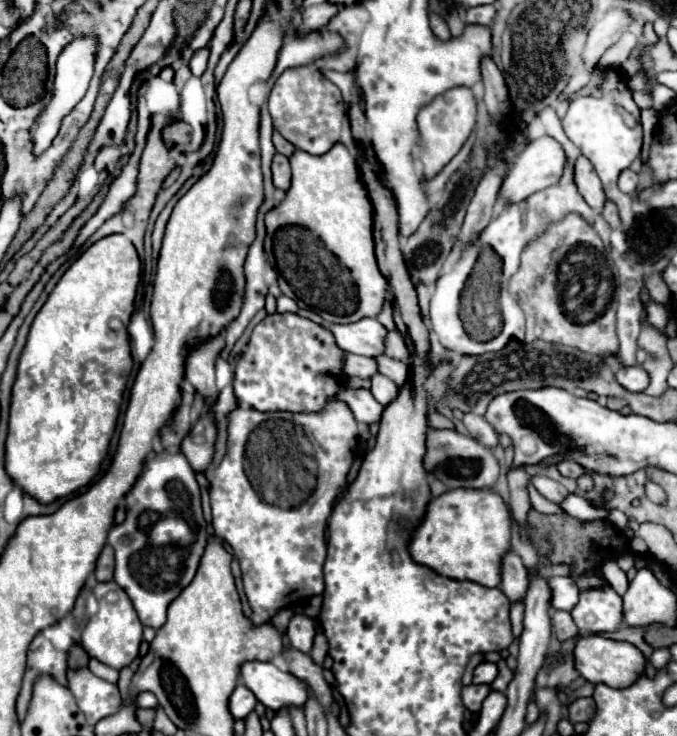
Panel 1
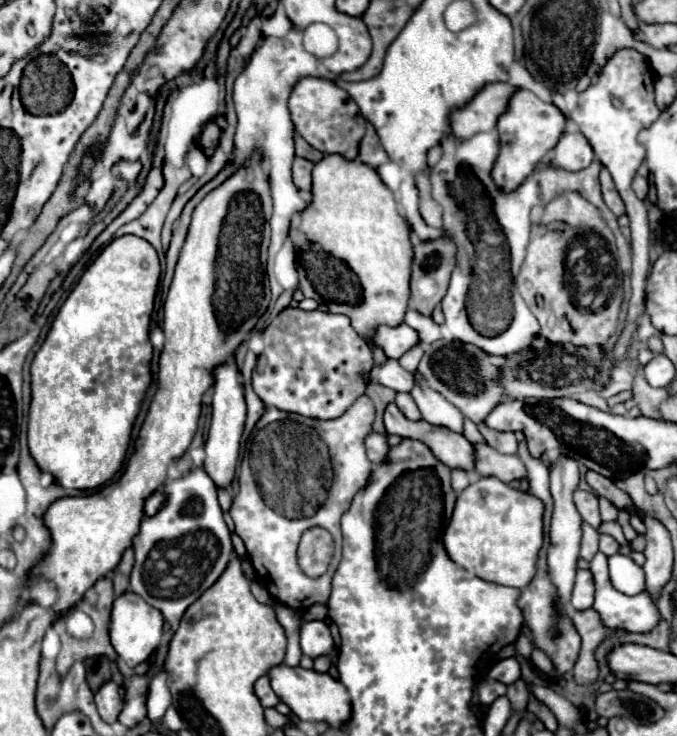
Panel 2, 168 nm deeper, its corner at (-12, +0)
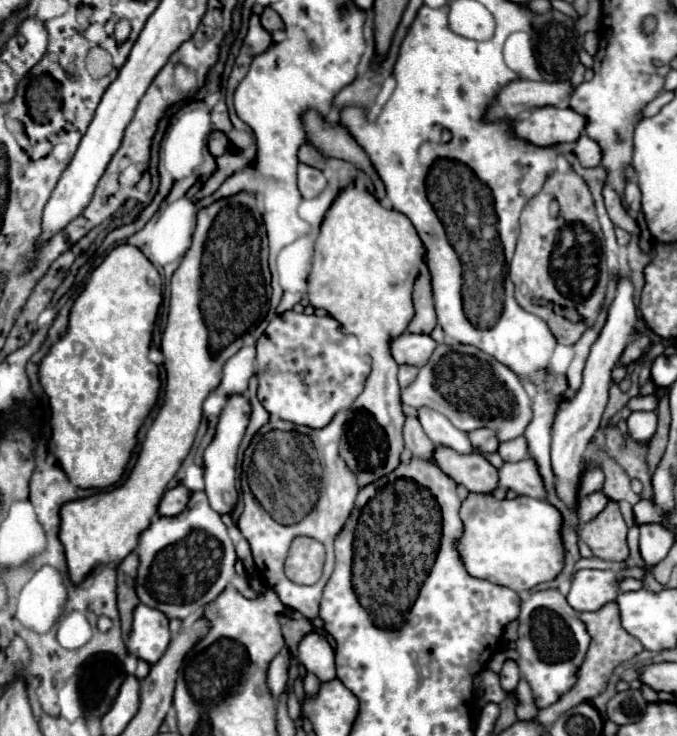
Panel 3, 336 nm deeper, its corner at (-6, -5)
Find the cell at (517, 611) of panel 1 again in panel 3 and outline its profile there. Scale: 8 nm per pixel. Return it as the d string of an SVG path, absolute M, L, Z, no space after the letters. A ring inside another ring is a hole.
M520 680L516 690L516 716L518 720L534 720L536 714L538 714L538 708L534 706L534 696L530 692L530 686L526 684L526 680Z

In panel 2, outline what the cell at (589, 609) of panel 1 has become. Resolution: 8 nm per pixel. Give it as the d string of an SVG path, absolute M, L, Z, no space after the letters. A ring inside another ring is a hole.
M596 553L594 559L590 561L590 571L594 575L594 583L596 583L596 601L592 605L592 609L600 615L600 621L608 627L608 629L622 629L622 631L632 631L632 633L648 633L652 627L656 627L660 613L658 607L652 603L650 595L646 591L638 593L638 595L624 595L620 591L614 589L610 577L608 577L608 557L604 553Z

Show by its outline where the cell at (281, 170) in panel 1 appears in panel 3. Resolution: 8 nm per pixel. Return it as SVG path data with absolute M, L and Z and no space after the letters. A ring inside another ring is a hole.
M300 164L298 166L298 188L304 198L316 198L326 188L326 178L320 170Z

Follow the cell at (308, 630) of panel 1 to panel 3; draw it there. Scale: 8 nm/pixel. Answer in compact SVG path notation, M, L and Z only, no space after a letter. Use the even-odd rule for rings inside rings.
M318 632L306 634L298 644L298 656L306 672L314 674L320 682L330 682L336 678L334 650L322 634Z

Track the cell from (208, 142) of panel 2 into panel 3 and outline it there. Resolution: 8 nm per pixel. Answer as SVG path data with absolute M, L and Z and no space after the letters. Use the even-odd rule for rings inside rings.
M212 132L208 146L210 146L212 156L222 156L226 150L230 150L230 140L224 132Z

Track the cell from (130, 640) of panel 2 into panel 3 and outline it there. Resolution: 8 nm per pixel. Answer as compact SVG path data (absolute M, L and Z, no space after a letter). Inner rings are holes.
M138 604L134 610L132 632L126 638L126 646L140 660L156 664L170 644L170 628L164 612Z

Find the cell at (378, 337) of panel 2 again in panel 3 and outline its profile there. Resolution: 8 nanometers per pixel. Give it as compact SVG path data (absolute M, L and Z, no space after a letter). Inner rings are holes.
M404 332L400 338L392 340L390 352L398 364L410 364L410 366L422 366L432 356L436 348L436 342L426 334L410 334Z

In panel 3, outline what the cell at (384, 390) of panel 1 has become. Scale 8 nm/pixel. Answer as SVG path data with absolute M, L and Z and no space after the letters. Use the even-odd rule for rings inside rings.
M406 418L406 424L404 424L404 442L406 442L406 448L412 452L414 458L420 458L420 460L426 460L426 462L432 462L436 464L434 460L434 444L432 440L424 434L420 422L416 418Z

